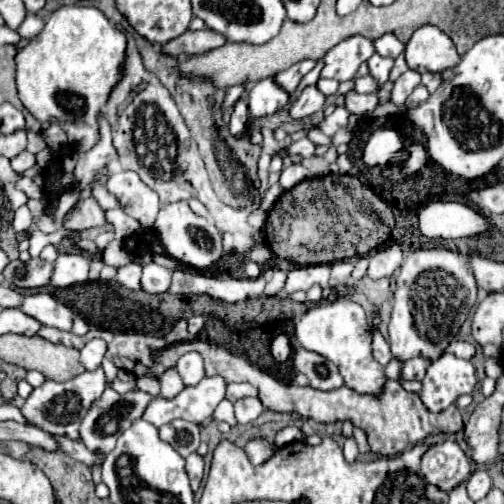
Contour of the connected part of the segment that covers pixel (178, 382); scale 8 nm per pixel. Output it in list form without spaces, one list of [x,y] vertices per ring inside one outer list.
[[[172,368],[172,370],[166,370],[162,376],[160,376],[160,396],[162,398],[176,398],[176,394],[180,390],[184,390],[184,382],[180,378],[180,374]]]

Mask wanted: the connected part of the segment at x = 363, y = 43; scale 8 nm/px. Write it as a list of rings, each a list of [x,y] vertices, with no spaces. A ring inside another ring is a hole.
[[[350,36],[336,44],[324,58],[324,68],[320,78],[334,78],[338,82],[352,80],[358,72],[358,66],[374,54],[372,40],[364,36]]]

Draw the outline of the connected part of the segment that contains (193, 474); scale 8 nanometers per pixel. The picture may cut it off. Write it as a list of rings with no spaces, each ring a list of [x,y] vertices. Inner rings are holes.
[[[190,454],[186,458],[186,470],[188,470],[188,478],[190,478],[190,486],[196,492],[200,488],[202,482],[202,472],[204,472],[204,458],[200,458],[198,454]]]

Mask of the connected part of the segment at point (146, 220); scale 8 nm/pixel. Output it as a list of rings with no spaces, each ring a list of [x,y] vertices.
[[[130,172],[128,176],[110,176],[106,188],[122,200],[128,216],[136,218],[140,224],[154,224],[160,210],[158,196],[136,174]]]

